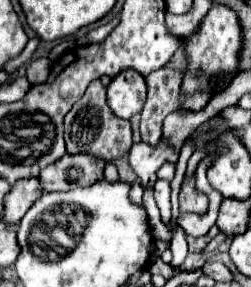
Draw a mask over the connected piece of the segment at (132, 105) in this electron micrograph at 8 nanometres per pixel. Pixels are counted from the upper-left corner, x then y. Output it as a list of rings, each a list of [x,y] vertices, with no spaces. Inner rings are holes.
[[[133,70],[121,72],[121,76],[115,76],[107,86],[107,104],[113,108],[113,114],[123,120],[129,120],[133,114],[141,112],[145,96],[145,80]]]

